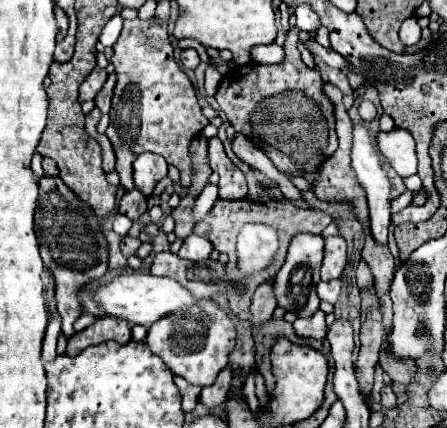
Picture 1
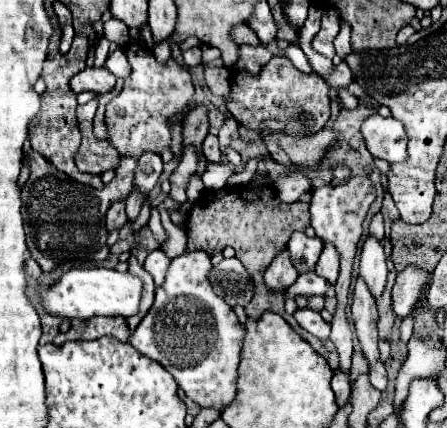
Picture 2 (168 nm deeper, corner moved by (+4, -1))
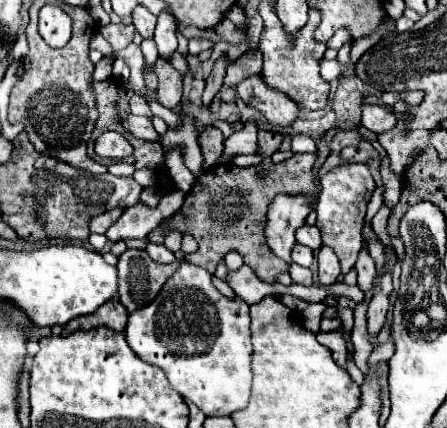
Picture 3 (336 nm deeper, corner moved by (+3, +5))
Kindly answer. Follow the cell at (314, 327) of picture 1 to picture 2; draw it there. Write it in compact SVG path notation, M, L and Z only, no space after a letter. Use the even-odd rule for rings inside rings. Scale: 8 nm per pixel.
M304 308L304 310L296 310L296 312L294 312L294 318L296 318L296 322L298 322L304 330L308 330L310 334L314 334L316 338L326 340L326 338L330 336L330 324L324 322L318 312L314 312L314 310L310 310L310 308Z

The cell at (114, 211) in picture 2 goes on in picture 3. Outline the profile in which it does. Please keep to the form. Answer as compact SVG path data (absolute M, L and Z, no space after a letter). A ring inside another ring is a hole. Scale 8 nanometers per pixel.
M121 210L103 212L103 214L99 214L99 216L95 216L95 218L89 220L89 230L91 230L91 232L97 232L97 234L105 234L107 228L109 228L113 222L117 222L117 218L119 218L121 214L123 214Z

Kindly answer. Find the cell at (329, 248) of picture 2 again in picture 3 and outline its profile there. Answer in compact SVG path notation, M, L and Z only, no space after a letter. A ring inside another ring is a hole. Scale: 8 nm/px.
M321 246L319 254L319 282L329 286L337 280L337 276L341 274L341 266L339 266L339 258L335 256L335 252L329 246Z

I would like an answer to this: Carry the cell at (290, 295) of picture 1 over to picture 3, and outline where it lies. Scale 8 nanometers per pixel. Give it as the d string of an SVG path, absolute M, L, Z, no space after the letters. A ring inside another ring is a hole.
M305 224L305 226L301 226L301 228L297 230L295 236L297 236L297 242L301 242L301 244L313 248L313 250L321 248L321 234L319 234L319 228L317 228L317 226Z

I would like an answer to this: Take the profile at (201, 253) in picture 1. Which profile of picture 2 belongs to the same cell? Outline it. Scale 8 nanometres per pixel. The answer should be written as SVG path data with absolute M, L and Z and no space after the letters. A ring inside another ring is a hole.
M200 250L174 258L164 284L156 288L152 308L138 324L130 344L144 356L162 364L190 400L222 410L234 398L244 330L234 310L212 290L208 282L210 268L210 256Z

